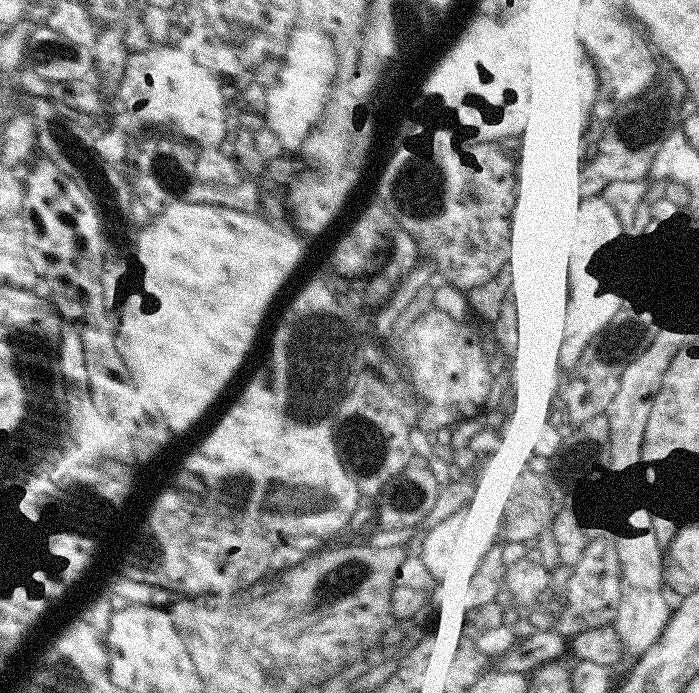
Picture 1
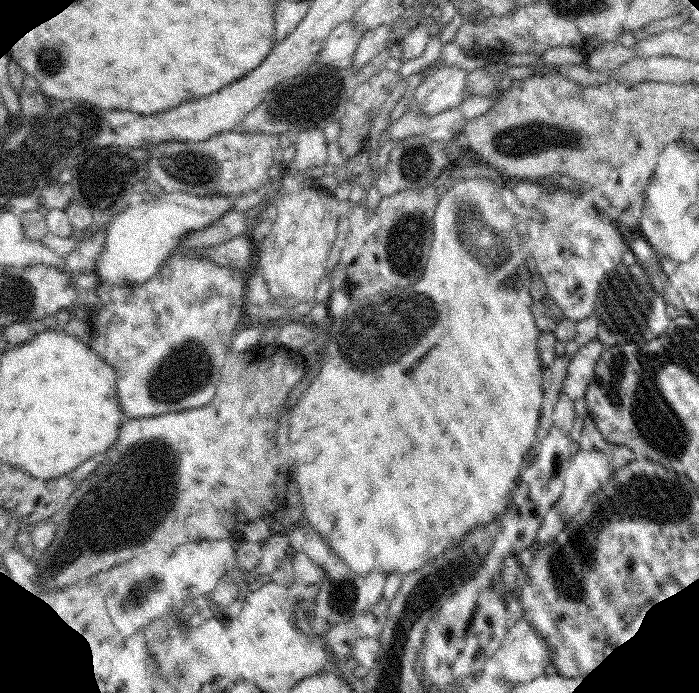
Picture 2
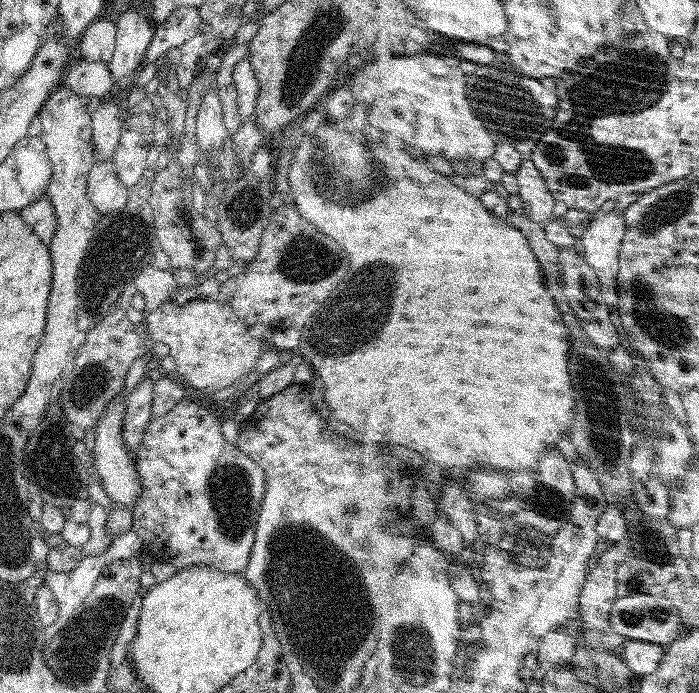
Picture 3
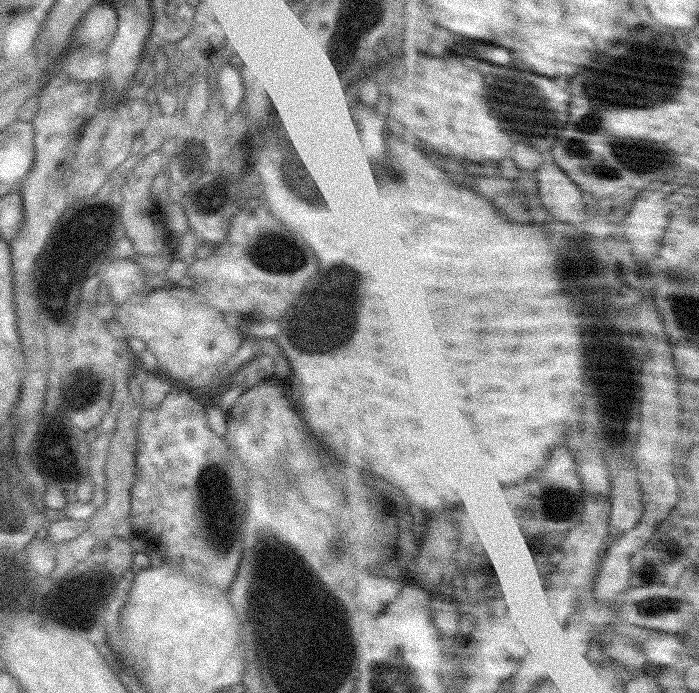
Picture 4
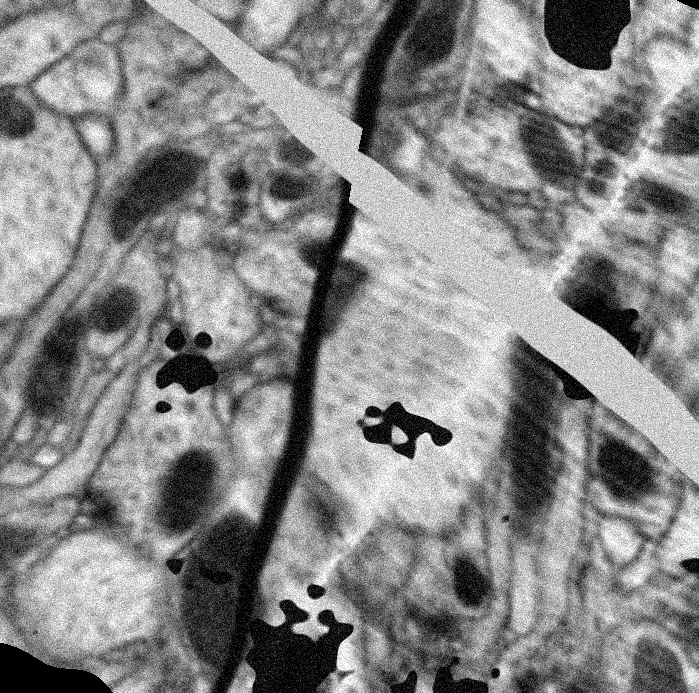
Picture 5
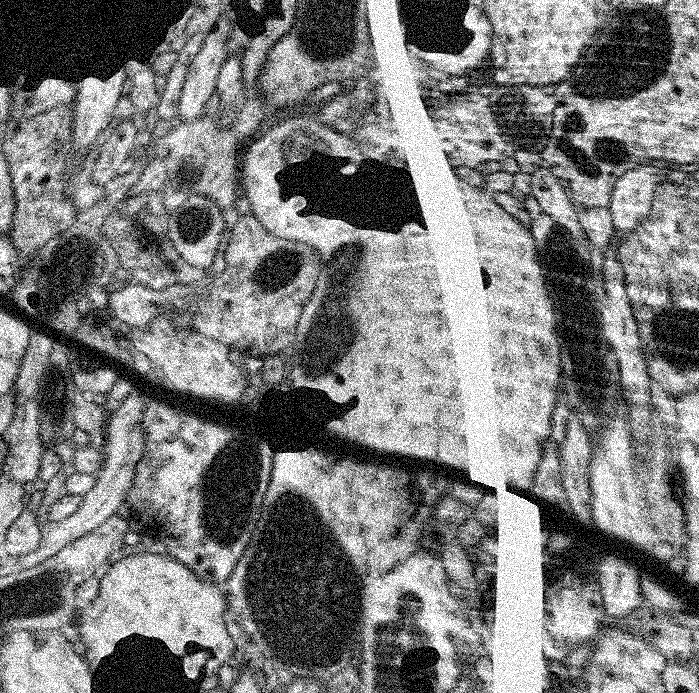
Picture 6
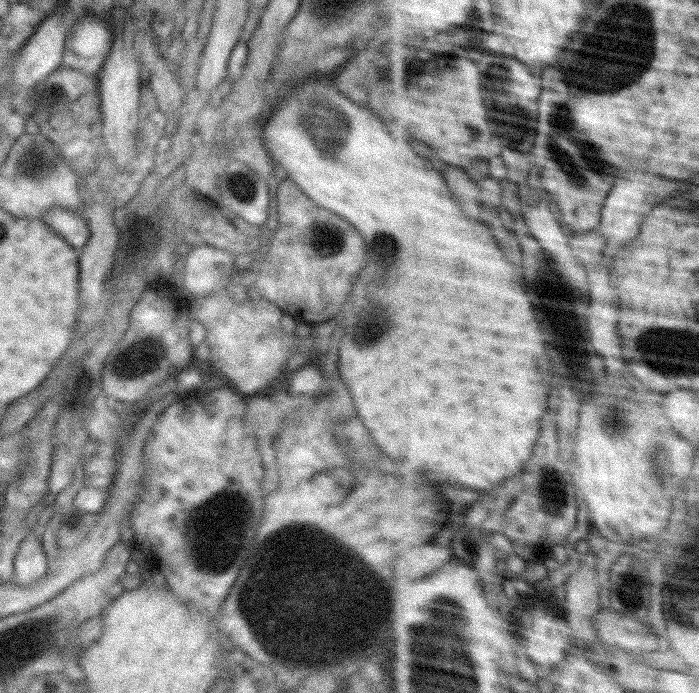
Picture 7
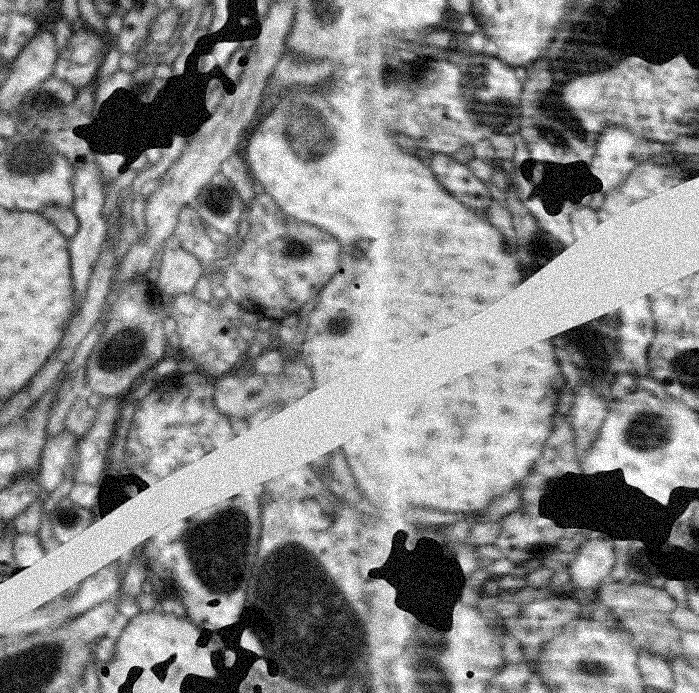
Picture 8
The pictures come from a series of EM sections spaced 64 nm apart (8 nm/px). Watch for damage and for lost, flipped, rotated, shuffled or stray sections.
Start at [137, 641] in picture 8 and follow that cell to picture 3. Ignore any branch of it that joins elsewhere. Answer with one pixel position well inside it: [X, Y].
[198, 633]

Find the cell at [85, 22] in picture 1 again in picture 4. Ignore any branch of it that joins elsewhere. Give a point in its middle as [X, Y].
[664, 647]

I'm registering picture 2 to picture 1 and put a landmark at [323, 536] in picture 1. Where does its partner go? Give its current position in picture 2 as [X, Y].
[490, 190]

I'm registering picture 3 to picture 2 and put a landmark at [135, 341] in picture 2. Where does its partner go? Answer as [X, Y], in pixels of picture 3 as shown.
[191, 522]

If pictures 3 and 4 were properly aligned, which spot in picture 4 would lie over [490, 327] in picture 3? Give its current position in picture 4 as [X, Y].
[500, 334]

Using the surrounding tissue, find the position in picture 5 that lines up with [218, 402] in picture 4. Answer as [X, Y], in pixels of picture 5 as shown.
[229, 386]

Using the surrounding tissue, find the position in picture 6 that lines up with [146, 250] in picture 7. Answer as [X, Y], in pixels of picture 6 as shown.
[76, 283]

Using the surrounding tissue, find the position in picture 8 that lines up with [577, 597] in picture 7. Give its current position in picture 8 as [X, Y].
[585, 576]

